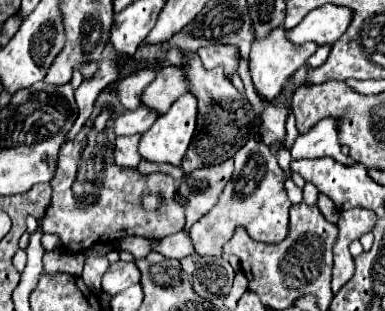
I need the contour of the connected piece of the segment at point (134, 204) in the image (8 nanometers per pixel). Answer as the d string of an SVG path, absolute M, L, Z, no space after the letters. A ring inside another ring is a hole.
M107 88L95 100L93 114L75 136L75 140L65 142L59 152L59 166L51 180L53 198L47 210L47 218L43 220L43 230L53 232L63 240L67 250L87 250L95 242L117 242L125 236L143 236L143 238L165 238L175 232L181 232L185 226L185 210L173 200L175 180L169 174L149 174L143 176L137 170L121 168L113 164L113 120L125 112L121 102L117 100L117 92L109 92ZM107 110L113 112L105 128L97 126L99 114ZM145 192L161 192L165 198L165 206L157 212L145 212L141 208L141 194Z

